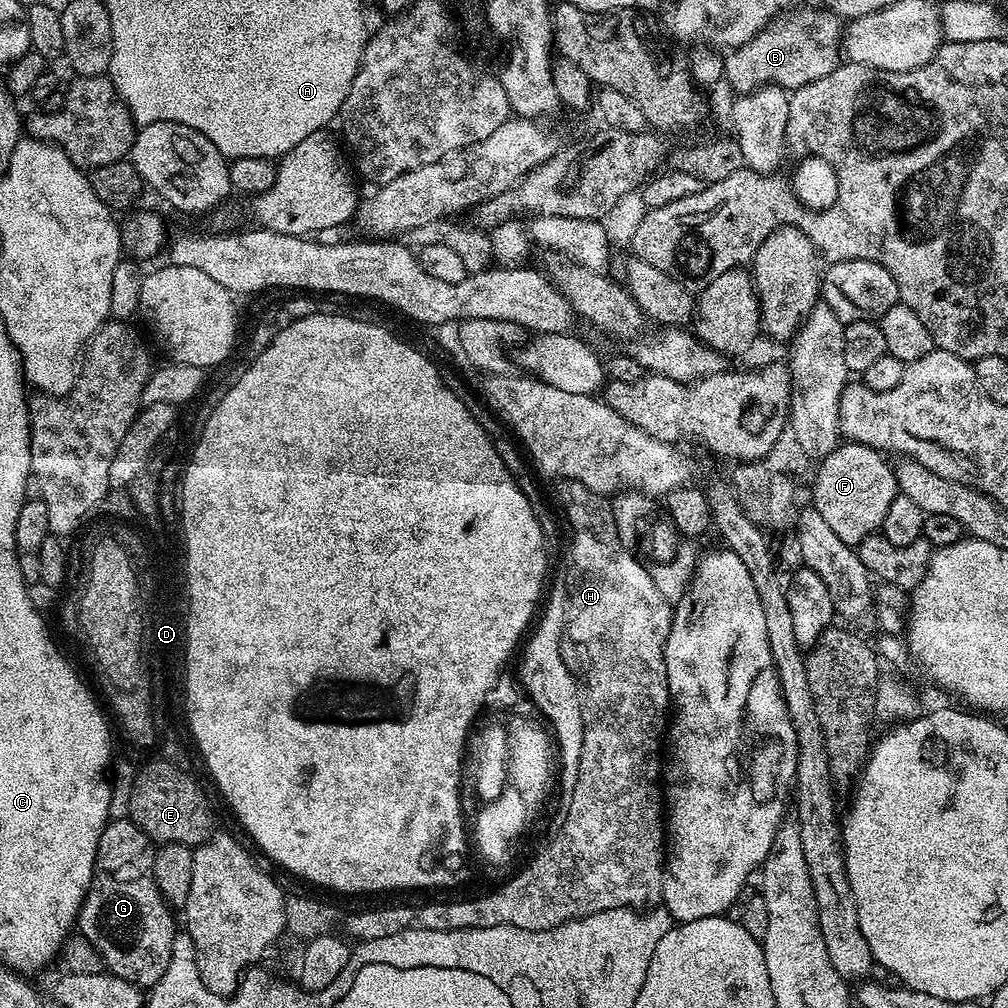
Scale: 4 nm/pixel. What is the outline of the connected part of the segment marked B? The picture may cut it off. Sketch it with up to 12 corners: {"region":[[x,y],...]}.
{"region":[[828,11],[773,20],[723,57],[733,93],[795,90],[838,67]]}

